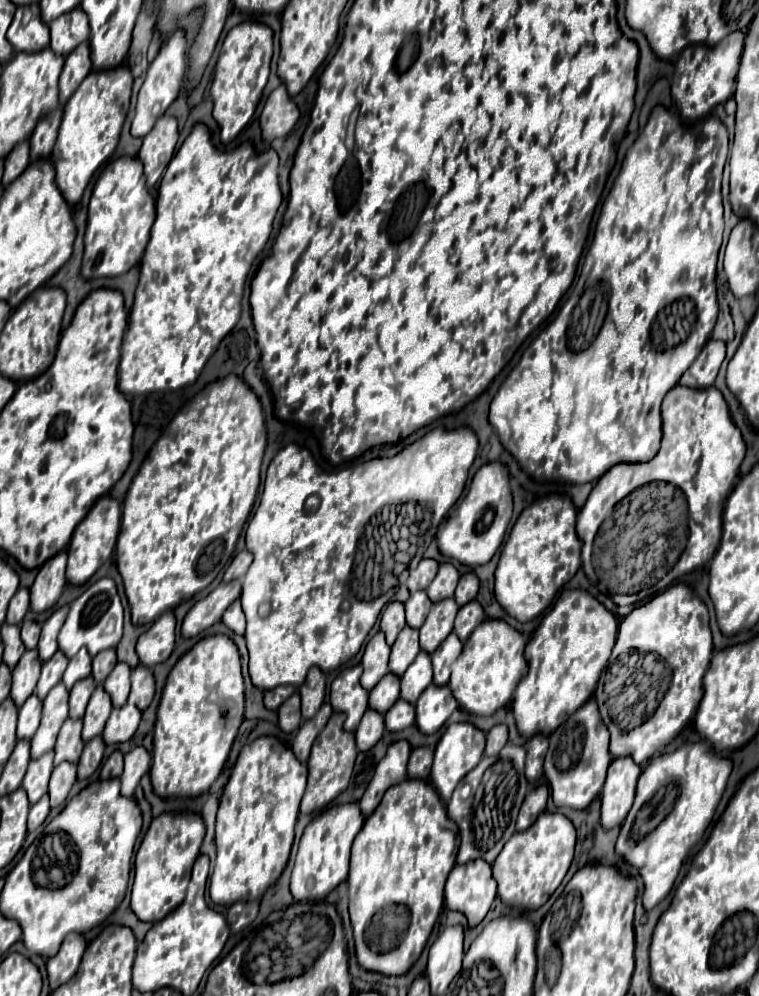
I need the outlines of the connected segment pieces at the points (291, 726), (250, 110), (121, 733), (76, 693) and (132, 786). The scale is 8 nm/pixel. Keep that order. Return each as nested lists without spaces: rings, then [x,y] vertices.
[[[294,693],[290,699],[286,699],[280,709],[278,709],[278,717],[280,717],[280,729],[284,733],[292,733],[294,729],[300,727],[302,717],[300,717],[300,695]]]
[[[240,23],[226,35],[220,51],[220,59],[214,69],[214,81],[210,95],[214,99],[214,119],[220,125],[220,137],[230,143],[252,119],[256,105],[262,97],[262,89],[268,83],[272,59],[272,29],[262,23]]]
[[[126,703],[122,709],[112,709],[112,715],[102,733],[104,743],[114,745],[114,743],[124,743],[124,741],[132,739],[132,735],[136,733],[136,729],[140,725],[140,717],[142,717],[142,713],[138,711],[138,707],[134,707],[130,703]]]
[[[92,677],[80,679],[72,687],[72,691],[70,691],[70,719],[82,719],[84,717],[86,705],[88,705],[94,689],[96,689],[96,683],[94,683]]]
[[[136,747],[124,755],[124,773],[120,777],[124,797],[134,795],[142,775],[148,773],[148,769],[150,769],[150,761],[152,761],[152,757],[144,747]]]

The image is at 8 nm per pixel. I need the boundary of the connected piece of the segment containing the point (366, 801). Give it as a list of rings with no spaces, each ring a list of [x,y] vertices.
[[[396,741],[394,745],[388,747],[386,757],[378,763],[372,781],[358,803],[364,817],[370,817],[374,813],[388,787],[398,785],[406,779],[408,757],[410,757],[410,745],[406,741]]]

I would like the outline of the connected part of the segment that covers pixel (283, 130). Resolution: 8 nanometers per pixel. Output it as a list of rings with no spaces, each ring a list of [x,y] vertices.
[[[280,85],[278,89],[272,91],[268,97],[264,111],[260,115],[260,129],[262,129],[262,139],[264,141],[274,141],[278,137],[286,137],[296,121],[300,117],[300,111],[296,103],[288,97],[286,87]]]

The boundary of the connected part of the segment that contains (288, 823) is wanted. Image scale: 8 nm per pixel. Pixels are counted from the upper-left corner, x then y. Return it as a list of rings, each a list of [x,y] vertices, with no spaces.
[[[258,737],[242,747],[224,787],[216,817],[216,865],[210,899],[218,905],[254,901],[282,875],[294,841],[300,799],[308,769],[276,737]]]

